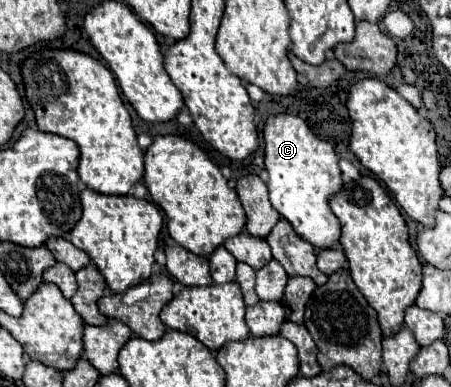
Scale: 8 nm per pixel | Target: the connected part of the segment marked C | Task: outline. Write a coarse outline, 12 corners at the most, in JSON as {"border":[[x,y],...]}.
{"border":[[295,115],[265,123],[273,207],[313,247],[339,245],[335,149]]}

